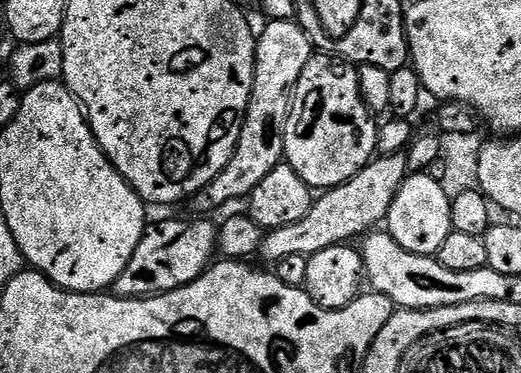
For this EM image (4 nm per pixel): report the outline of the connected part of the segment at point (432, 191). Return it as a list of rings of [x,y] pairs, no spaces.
[[[426,173],[409,174],[388,210],[387,234],[391,235],[394,241],[398,241],[402,249],[410,253],[435,257],[438,249],[442,249],[446,237],[450,237],[452,232],[451,208],[452,199],[446,195],[438,181],[434,181]]]

